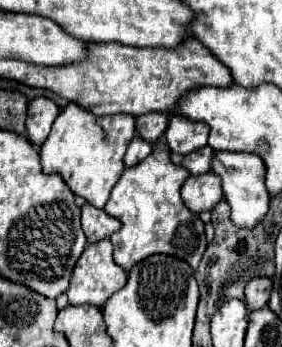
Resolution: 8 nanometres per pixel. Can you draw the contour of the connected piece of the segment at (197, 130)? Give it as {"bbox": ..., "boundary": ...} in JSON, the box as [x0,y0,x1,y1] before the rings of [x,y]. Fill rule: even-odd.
{"bbox":[165,116,209,156],"boundary":[[[173,116],[165,130],[165,142],[169,144],[169,148],[183,156],[207,146],[207,136],[209,136],[207,124],[191,122],[189,118],[183,116]]]}

